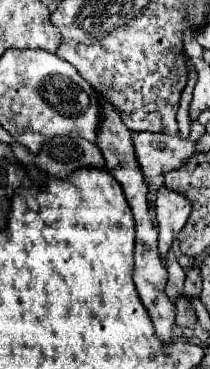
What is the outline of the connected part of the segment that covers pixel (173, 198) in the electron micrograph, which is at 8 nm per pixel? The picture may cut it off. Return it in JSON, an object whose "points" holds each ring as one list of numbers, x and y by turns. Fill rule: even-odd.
{"points":[[161,186,155,198,155,212,159,228,159,254,165,256,171,248,171,242,181,232,191,214,191,202,183,194]]}

